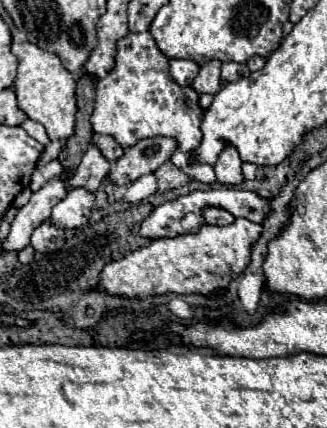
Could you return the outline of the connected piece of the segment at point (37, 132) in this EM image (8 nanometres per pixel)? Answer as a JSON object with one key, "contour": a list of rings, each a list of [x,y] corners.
{"contour":[[[26,119],[26,121],[22,123],[22,127],[26,129],[26,133],[28,133],[30,137],[34,137],[36,141],[40,141],[42,145],[48,145],[48,143],[50,143],[48,133],[46,133],[46,129],[44,129],[44,125],[42,125],[42,123],[32,121],[32,119]]]}

